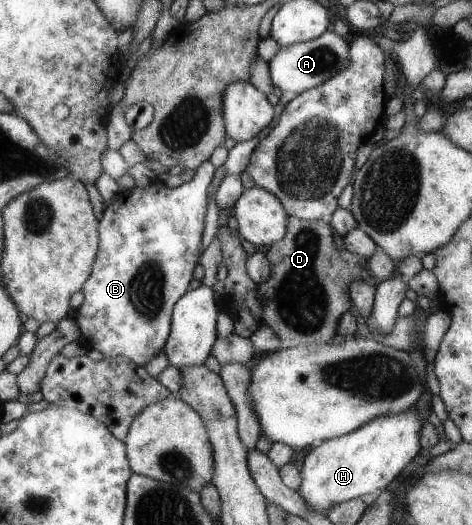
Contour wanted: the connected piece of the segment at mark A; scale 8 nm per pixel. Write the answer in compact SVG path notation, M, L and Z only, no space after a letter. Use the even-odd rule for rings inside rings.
M326 31L314 40L280 48L280 51L268 61L268 71L272 84L279 90L300 94L330 80L330 77L334 77L348 65L349 44L342 37Z

